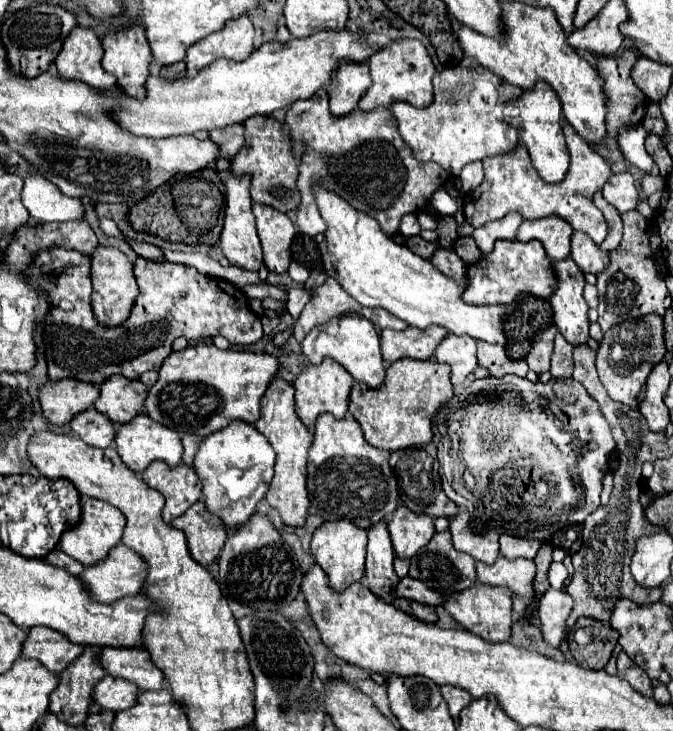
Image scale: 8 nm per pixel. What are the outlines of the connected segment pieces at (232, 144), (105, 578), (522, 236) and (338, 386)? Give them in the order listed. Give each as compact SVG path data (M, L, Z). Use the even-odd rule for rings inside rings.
M232 124L222 130L214 130L214 132L210 132L210 138L220 144L222 156L232 158L244 146L244 126Z
M124 544L110 550L110 556L94 568L86 568L80 576L88 584L88 592L98 602L116 602L124 596L140 594L146 580L146 560Z
M548 216L542 220L524 220L518 228L518 240L530 242L540 240L546 248L546 254L552 262L566 260L570 256L570 238L574 230L566 220L558 216Z
M326 358L326 360L324 360L322 364L318 364L318 366L314 366L314 364L306 366L306 368L298 374L298 378L296 378L296 382L294 382L294 390L296 390L296 414L298 414L298 418L302 420L302 424L312 430L314 424L316 424L316 418L318 418L320 414L324 414L324 412L330 412L330 414L336 416L338 420L344 418L346 412L348 412L348 400L350 400L352 384L354 384L352 376L350 376L340 364L336 364L336 362L330 360L330 358Z

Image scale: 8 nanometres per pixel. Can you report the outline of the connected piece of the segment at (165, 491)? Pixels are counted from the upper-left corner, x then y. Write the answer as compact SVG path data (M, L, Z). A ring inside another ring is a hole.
M152 462L142 474L142 480L164 496L166 506L162 520L166 524L170 524L176 516L182 516L202 496L200 478L184 464L178 468L168 468L162 462Z

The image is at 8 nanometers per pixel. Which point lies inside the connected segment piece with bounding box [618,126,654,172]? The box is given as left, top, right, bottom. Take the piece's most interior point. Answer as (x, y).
(632, 141)

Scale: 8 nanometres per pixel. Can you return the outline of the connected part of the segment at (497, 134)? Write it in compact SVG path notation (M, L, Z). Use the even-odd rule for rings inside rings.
M464 58L458 66L442 70L438 74L438 86L434 88L434 102L420 110L410 108L410 104L392 104L392 114L398 120L400 136L412 148L420 162L436 162L450 176L460 176L460 170L470 164L490 156L510 154L520 144L518 130L508 122L498 120L492 110L496 104L514 100L522 96L524 90L506 84L500 76L492 74L480 66L474 58Z

